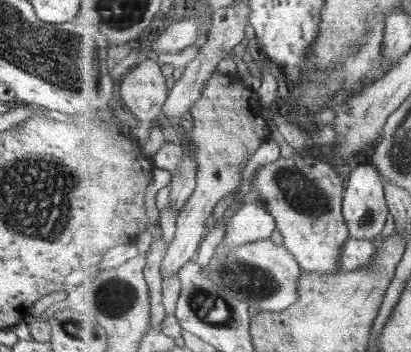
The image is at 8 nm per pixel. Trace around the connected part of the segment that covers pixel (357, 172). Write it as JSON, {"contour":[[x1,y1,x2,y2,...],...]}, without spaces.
{"contour":[[372,164,358,165,350,172,343,202,343,215,349,225,349,233,354,238,376,241,386,226,388,214,391,210,385,197,385,181,381,172]]}

